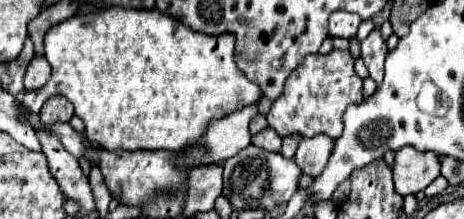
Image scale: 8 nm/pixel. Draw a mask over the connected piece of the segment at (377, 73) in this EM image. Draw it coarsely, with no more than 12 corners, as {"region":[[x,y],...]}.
{"region":[[381,29],[361,41],[361,59],[377,87],[383,81],[387,45]]}

